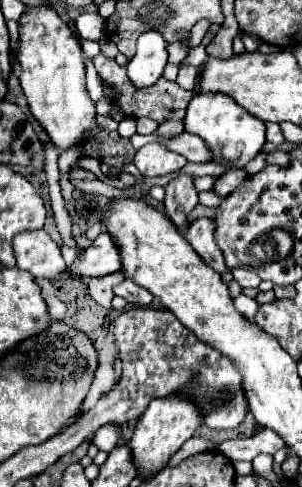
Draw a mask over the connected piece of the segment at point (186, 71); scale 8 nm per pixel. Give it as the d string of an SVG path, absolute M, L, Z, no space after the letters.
M183 64L179 70L179 76L177 76L177 84L185 90L193 90L196 85L197 73L197 67L191 66L191 64Z

